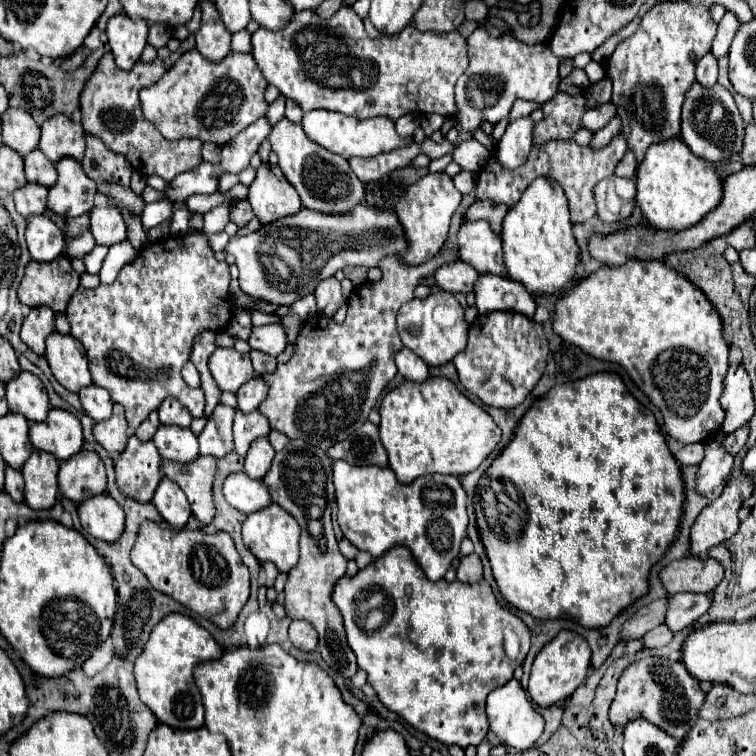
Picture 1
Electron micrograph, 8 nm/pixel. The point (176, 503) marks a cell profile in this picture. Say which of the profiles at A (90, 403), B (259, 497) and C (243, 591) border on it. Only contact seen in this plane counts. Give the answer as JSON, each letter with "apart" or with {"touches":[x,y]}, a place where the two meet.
{"A":"apart","B":"apart","C":{"touches":[172,527]}}

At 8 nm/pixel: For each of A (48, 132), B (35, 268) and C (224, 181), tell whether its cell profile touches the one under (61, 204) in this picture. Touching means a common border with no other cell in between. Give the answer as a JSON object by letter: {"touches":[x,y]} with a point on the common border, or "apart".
{"A":{"touches":[69,157]},"B":"apart","C":"apart"}

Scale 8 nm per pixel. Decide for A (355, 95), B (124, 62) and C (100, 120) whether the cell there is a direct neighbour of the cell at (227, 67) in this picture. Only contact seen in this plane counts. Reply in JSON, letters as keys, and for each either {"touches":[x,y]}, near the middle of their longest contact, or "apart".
{"A":{"touches":[259,69]},"B":"apart","C":{"touches":[153,123]}}

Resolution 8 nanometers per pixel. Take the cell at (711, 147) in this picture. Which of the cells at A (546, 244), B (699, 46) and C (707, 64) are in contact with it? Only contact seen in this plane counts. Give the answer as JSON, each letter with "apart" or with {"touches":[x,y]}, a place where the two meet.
{"A":"apart","B":{"touches":[681,109]},"C":{"touches":[703,85]}}

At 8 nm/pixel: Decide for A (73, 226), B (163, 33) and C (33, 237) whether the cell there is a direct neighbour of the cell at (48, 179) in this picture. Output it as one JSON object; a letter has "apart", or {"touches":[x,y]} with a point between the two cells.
{"A":"apart","B":"apart","C":"apart"}

